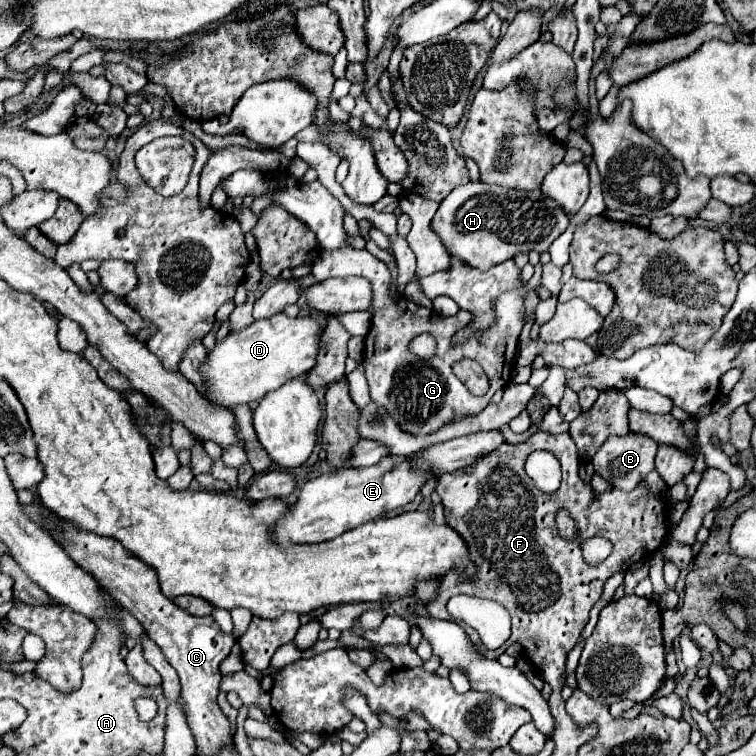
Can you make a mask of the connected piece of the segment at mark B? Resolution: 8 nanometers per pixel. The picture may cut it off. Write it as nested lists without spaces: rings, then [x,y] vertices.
[[[628,433],[626,437],[610,437],[594,455],[592,465],[594,471],[602,479],[606,479],[612,487],[620,491],[632,491],[654,469],[656,451],[658,451],[658,443],[654,439],[648,439],[646,435],[638,435],[638,433]]]

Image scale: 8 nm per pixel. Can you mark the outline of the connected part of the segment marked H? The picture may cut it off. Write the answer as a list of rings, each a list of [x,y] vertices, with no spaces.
[[[482,181],[456,187],[442,203],[432,219],[432,229],[438,233],[448,253],[460,257],[466,265],[480,271],[512,259],[516,253],[538,251],[544,253],[560,237],[570,219],[554,199],[542,195],[542,191],[508,189],[500,185],[486,185]]]

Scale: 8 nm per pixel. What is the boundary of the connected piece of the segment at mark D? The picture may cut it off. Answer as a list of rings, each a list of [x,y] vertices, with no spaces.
[[[284,313],[270,319],[254,321],[244,331],[230,331],[222,343],[216,343],[206,363],[200,365],[208,401],[218,407],[234,407],[260,401],[266,393],[282,387],[288,379],[308,373],[320,353],[322,325],[314,317],[286,317]]]

